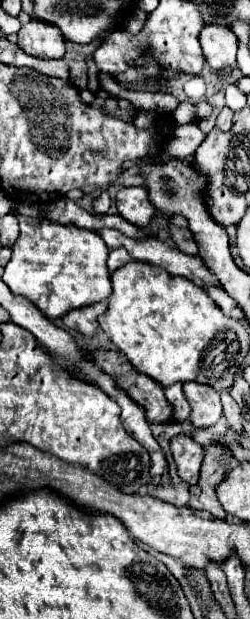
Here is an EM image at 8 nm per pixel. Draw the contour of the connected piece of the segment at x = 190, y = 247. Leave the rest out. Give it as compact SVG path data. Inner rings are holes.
M171 226L171 238L173 242L177 244L177 248L185 254L191 254L191 256L199 256L199 248L193 240L193 234L189 230L183 230L183 228L177 228L177 226Z

